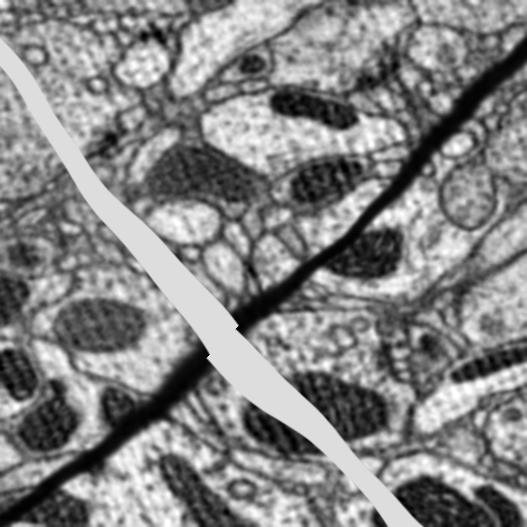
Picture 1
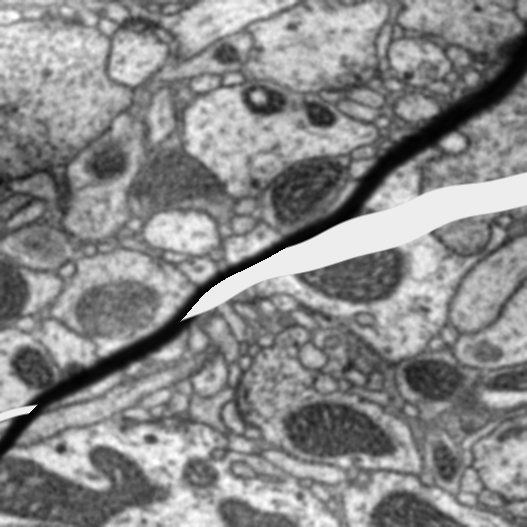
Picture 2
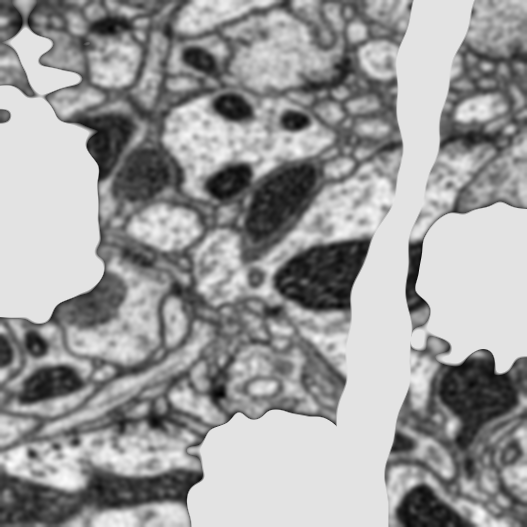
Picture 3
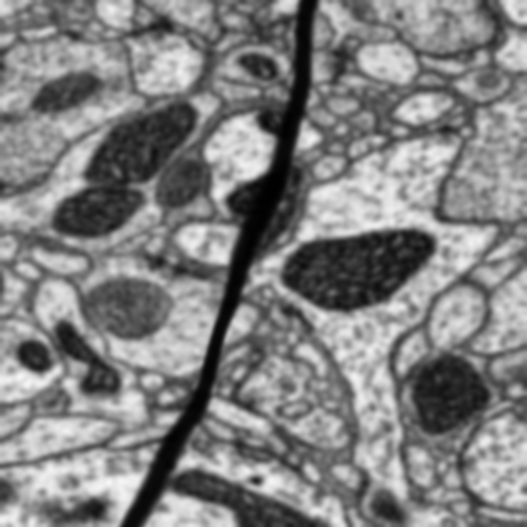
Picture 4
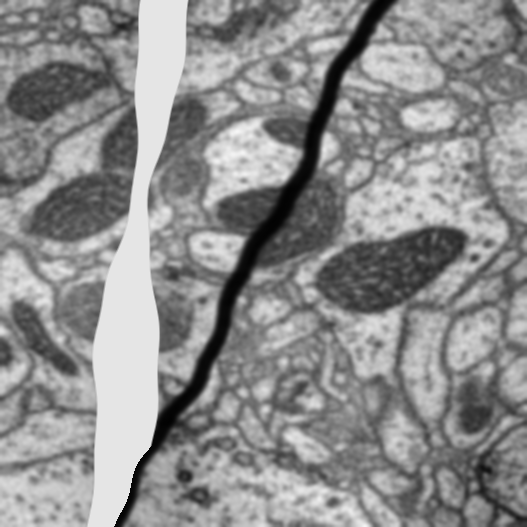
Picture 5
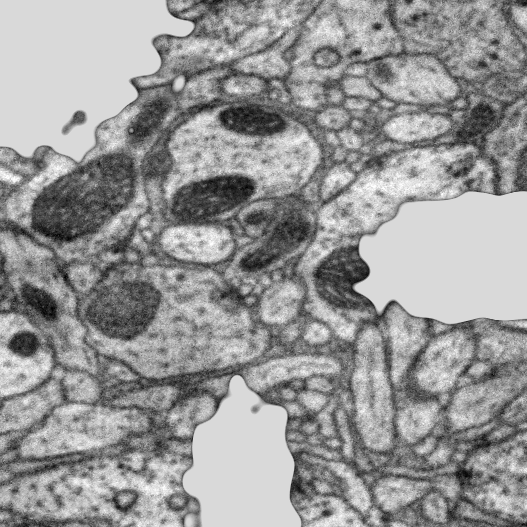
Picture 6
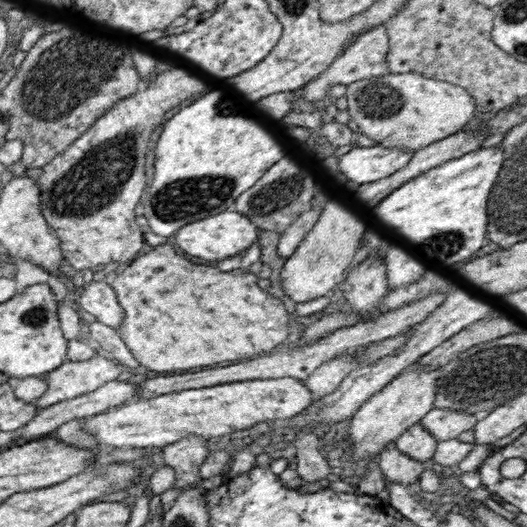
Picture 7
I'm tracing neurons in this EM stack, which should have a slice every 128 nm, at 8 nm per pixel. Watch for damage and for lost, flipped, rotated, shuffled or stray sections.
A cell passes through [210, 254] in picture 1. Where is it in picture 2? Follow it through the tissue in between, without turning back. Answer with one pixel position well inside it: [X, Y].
[201, 271]

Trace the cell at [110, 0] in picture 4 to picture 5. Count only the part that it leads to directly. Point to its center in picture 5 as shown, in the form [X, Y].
[94, 20]

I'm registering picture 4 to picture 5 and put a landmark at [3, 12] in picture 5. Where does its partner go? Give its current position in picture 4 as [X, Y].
[30, 15]

